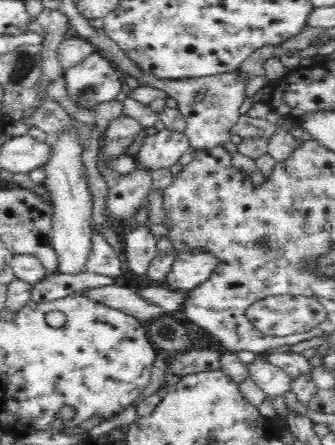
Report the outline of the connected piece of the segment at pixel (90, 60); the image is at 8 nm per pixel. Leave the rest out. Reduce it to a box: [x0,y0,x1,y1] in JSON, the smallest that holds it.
[64,48,122,111]

